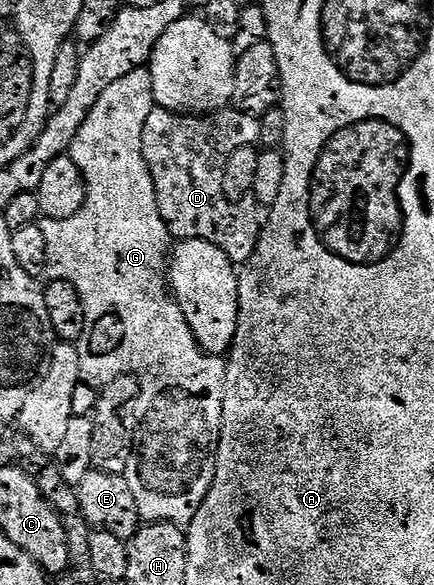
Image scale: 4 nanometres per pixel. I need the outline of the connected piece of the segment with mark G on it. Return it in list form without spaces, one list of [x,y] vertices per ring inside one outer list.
[[[147,67],[134,69],[134,73],[126,73],[122,81],[114,81],[102,97],[98,97],[98,105],[90,109],[82,129],[78,129],[78,137],[74,137],[70,152],[70,162],[80,171],[80,178],[84,183],[84,204],[65,219],[39,220],[38,226],[42,229],[46,247],[46,275],[49,280],[63,281],[71,285],[82,305],[84,306],[84,328],[78,342],[75,344],[78,353],[78,365],[81,372],[86,373],[86,382],[97,389],[105,383],[114,381],[120,375],[133,375],[140,383],[140,403],[142,404],[142,425],[137,426],[135,433],[136,446],[130,461],[126,465],[123,477],[130,485],[130,493],[134,493],[134,505],[138,509],[144,523],[179,523],[187,525],[198,513],[202,501],[206,501],[206,493],[210,493],[210,485],[214,481],[216,472],[216,444],[220,441],[222,421],[222,401],[224,400],[224,368],[223,358],[215,355],[205,355],[198,345],[182,309],[176,306],[175,299],[170,294],[169,284],[166,282],[165,268],[170,263],[170,236],[162,217],[158,213],[158,201],[154,193],[154,181],[148,172],[146,161],[142,157],[142,129],[146,117],[154,110],[152,101],[152,78]]]

